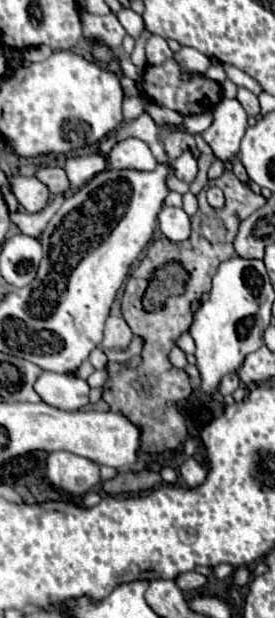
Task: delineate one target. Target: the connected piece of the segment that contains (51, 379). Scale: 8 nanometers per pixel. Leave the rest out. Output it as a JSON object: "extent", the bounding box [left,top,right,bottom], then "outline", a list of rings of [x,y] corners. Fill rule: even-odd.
{"extent":[34,372,88,410],"outline":[[[42,372],[34,384],[42,402],[58,410],[78,410],[88,404],[88,384],[72,374]]]}

